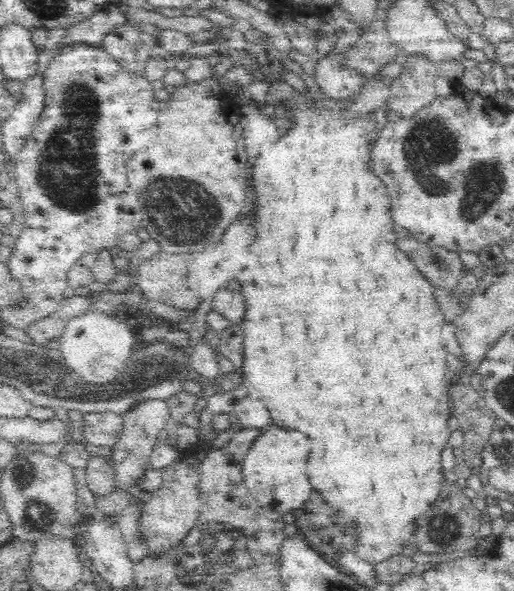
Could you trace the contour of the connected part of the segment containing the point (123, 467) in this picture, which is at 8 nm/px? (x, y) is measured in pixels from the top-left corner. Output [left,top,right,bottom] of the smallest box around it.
[111,399,171,498]

